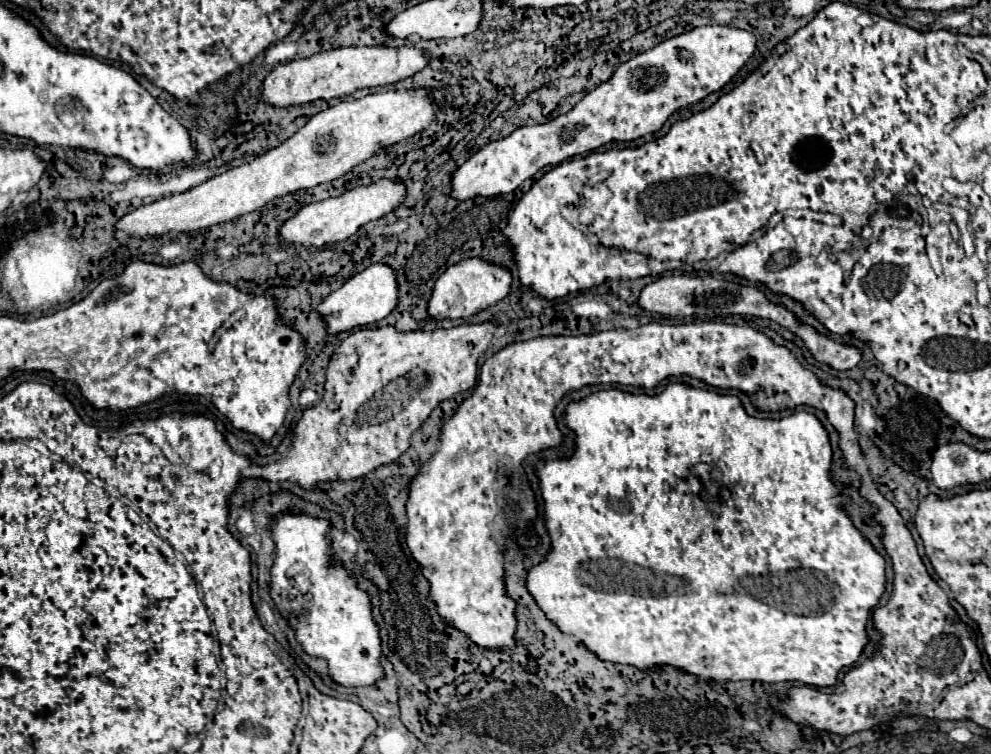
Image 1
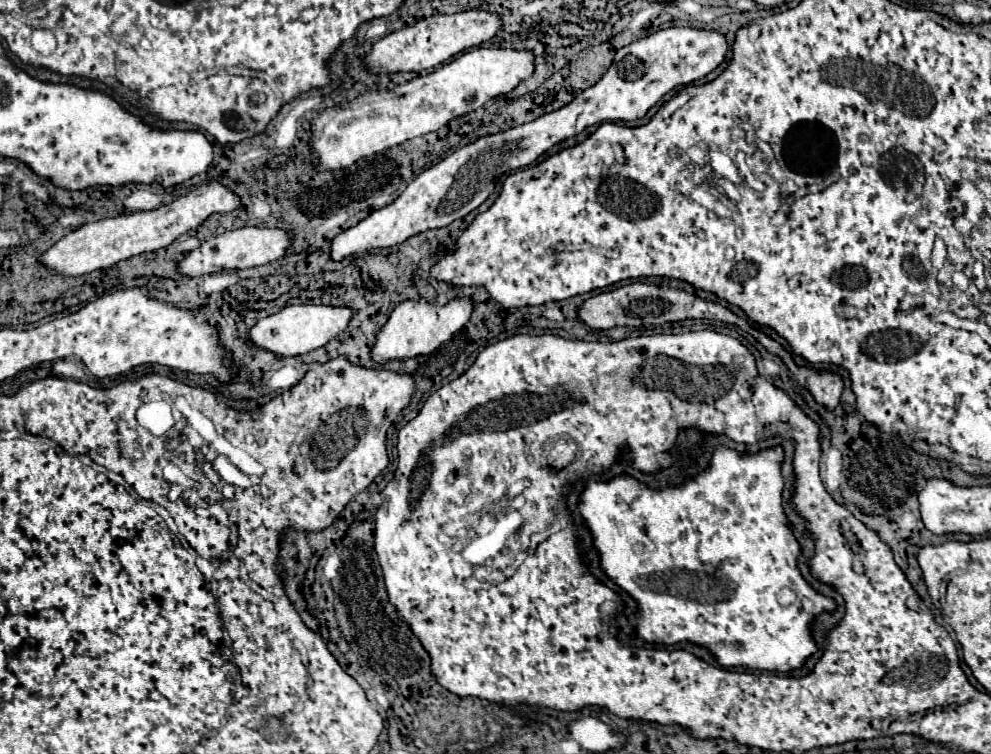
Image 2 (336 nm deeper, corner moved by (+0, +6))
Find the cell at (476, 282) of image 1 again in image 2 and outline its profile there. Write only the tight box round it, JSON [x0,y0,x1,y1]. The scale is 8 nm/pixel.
[371,297,473,363]

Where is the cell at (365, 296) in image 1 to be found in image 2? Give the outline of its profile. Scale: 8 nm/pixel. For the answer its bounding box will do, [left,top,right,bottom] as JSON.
[249,305,353,357]

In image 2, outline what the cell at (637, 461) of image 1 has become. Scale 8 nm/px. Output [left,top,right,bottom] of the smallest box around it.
[579,445,835,673]

